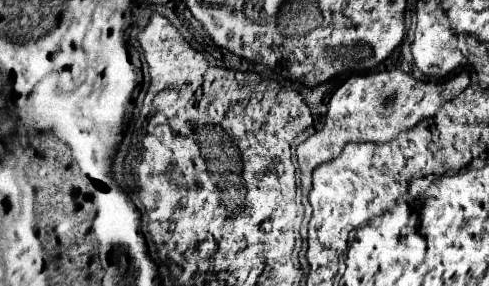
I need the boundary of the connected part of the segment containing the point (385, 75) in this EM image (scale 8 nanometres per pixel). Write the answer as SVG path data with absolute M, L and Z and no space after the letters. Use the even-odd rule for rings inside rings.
M391 69L391 71L379 71L379 73L369 73L369 75L351 75L335 93L333 93L333 97L331 97L331 101L329 101L329 111L327 111L327 117L325 117L325 127L321 129L321 131L317 131L315 135L311 135L307 141L303 141L299 147L297 147L297 163L299 164L296 168L296 197L295 203L297 206L302 207L302 211L304 211L304 206L302 204L302 191L303 197L307 197L307 193L309 193L309 189L311 189L311 173L313 173L313 169L317 167L317 165L321 165L321 163L325 163L325 161L331 161L331 159L335 159L339 153L341 153L341 149L345 147L345 143L389 143L393 137L397 137L399 133L403 133L403 131L409 131L409 129L413 129L419 121L423 121L423 119L429 119L429 117L433 117L433 115L437 115L437 111L445 105L445 103L449 103L453 97L457 97L461 91L465 91L467 87L469 87L469 83L471 83L471 75L467 73L467 71L463 71L463 73L457 73L453 79L447 79L447 83L425 83L425 81L419 81L417 83L417 79L415 77L411 77L409 73L405 73L405 71L401 71L401 69Z

